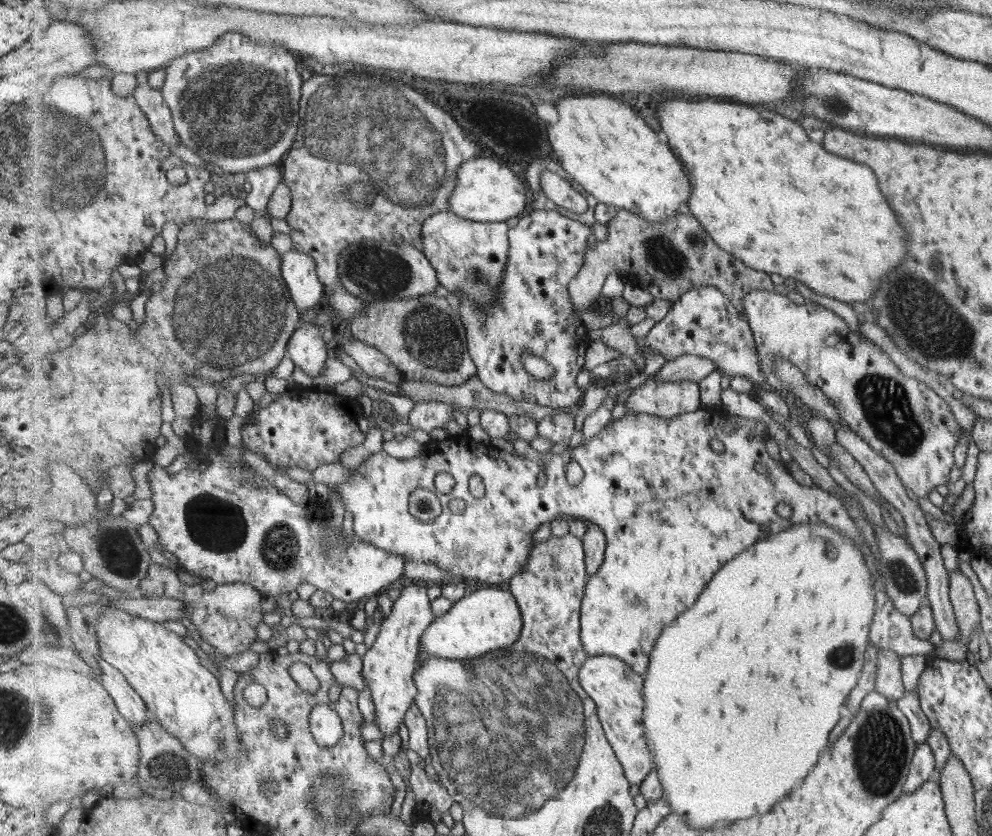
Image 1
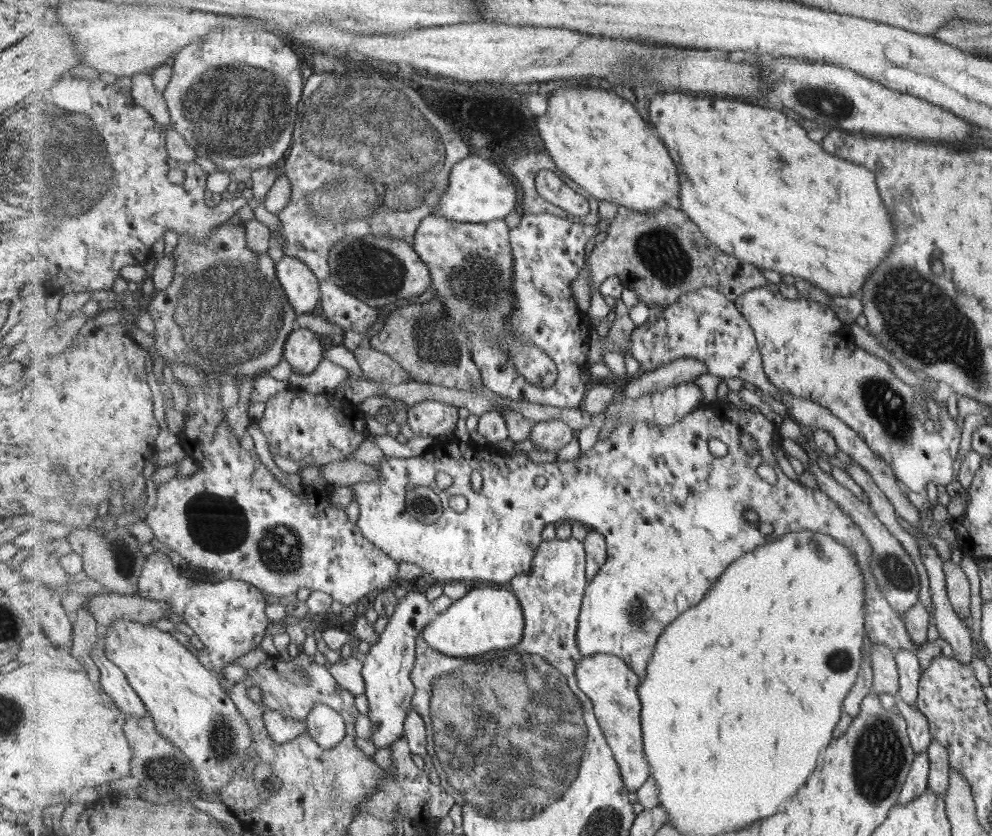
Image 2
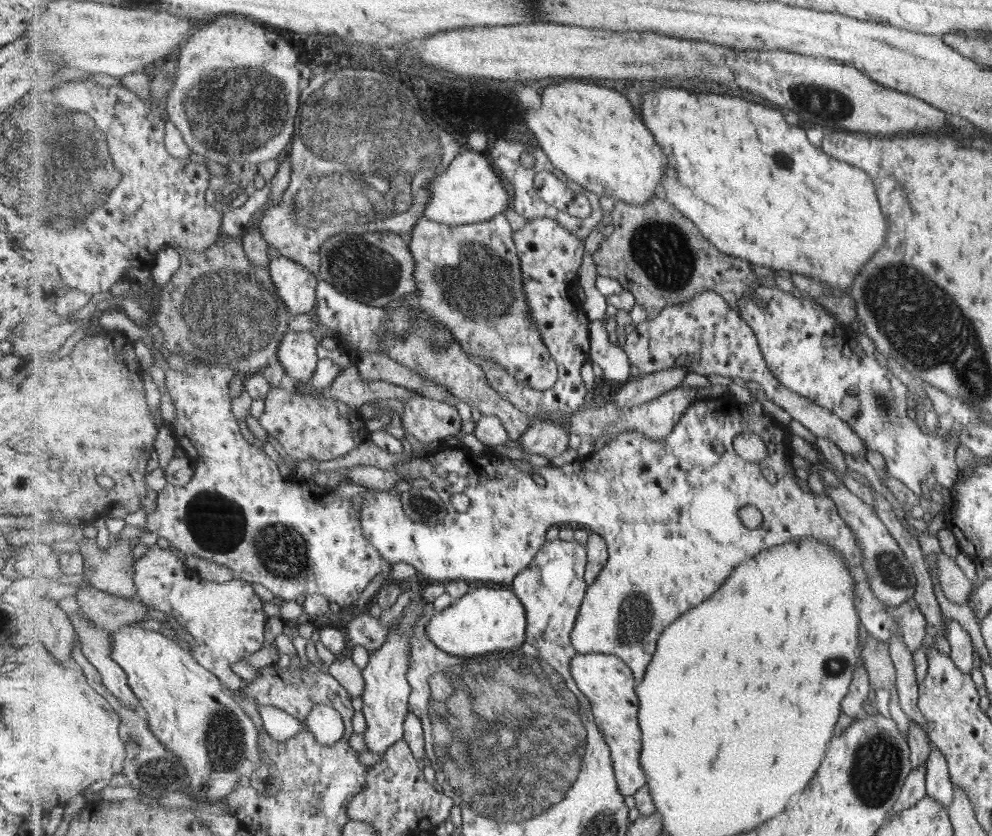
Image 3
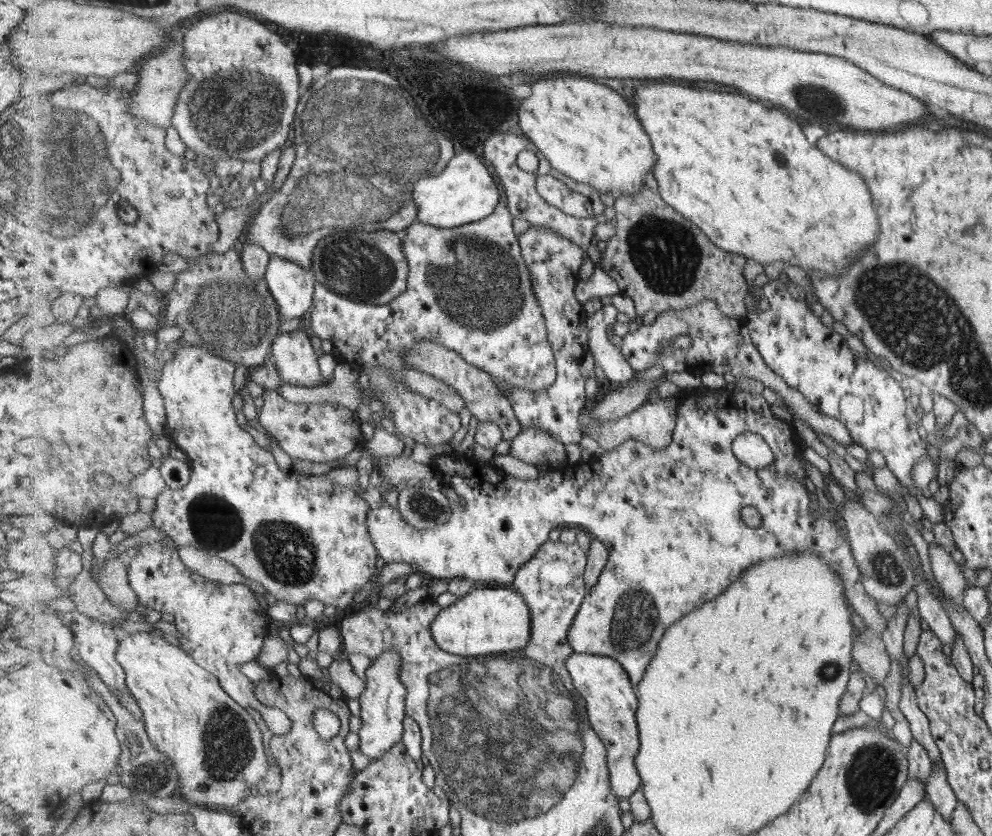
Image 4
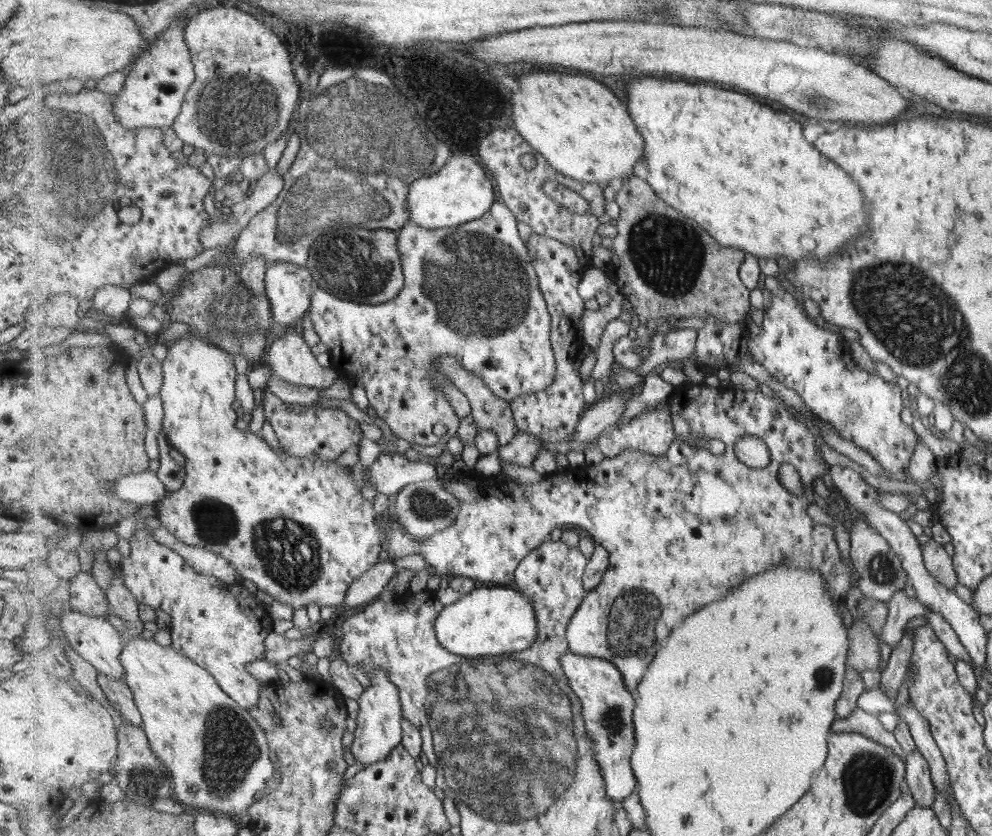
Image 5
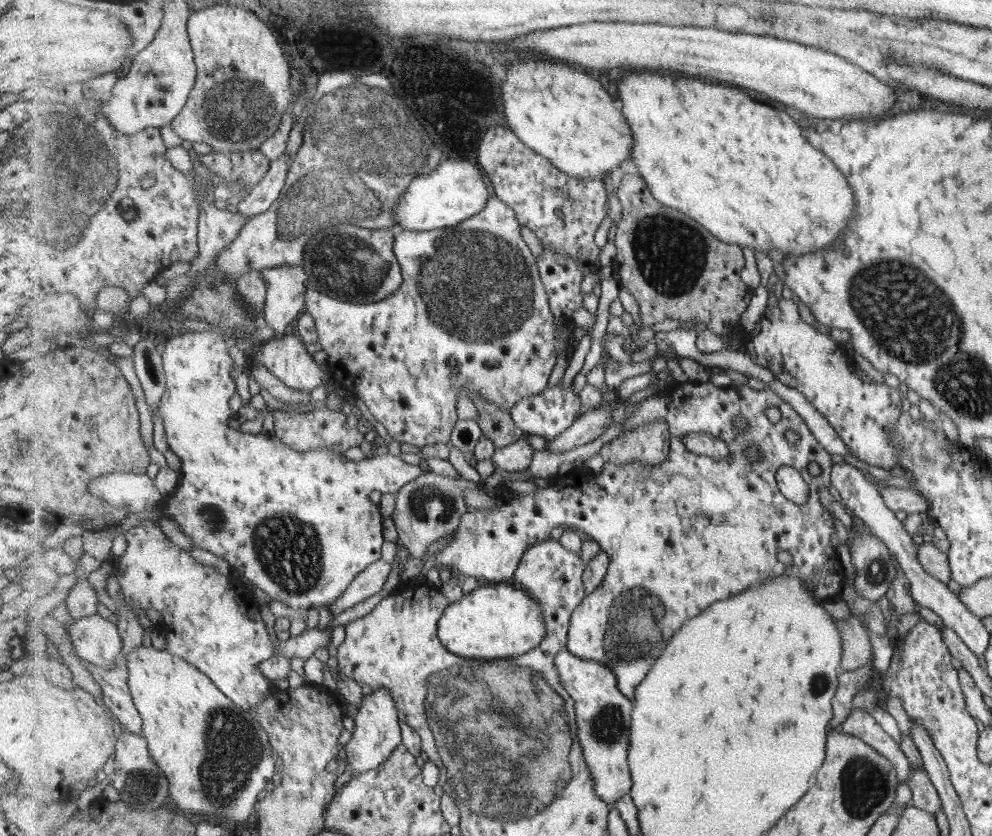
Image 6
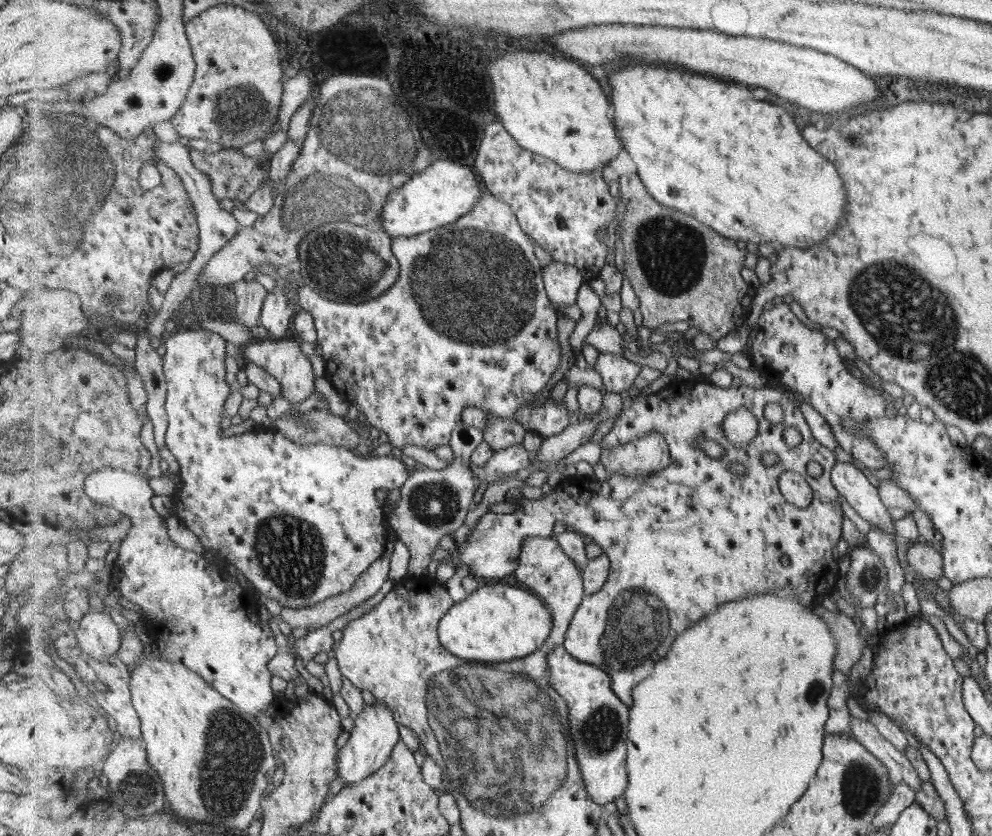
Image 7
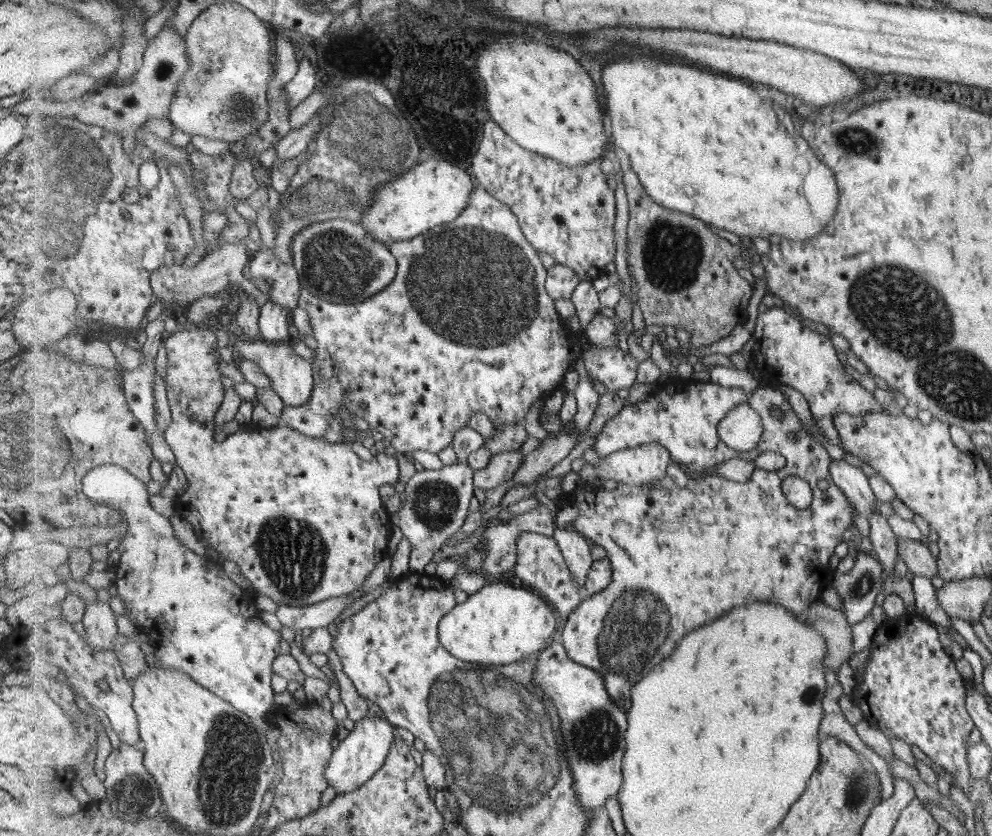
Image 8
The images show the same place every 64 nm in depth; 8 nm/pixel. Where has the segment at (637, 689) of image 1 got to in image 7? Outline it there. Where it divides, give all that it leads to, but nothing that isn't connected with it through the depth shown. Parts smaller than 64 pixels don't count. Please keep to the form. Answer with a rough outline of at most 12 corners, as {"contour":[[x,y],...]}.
{"contour":[[564,645],[550,686],[570,707],[587,792],[627,792],[630,710],[611,674]]}

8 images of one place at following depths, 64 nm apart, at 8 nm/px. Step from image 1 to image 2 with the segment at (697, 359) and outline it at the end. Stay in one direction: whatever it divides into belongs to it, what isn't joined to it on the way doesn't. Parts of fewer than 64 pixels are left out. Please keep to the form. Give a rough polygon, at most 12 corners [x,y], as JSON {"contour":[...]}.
{"contour":[[695,358],[640,373],[625,387],[627,398],[691,382],[709,366]]}

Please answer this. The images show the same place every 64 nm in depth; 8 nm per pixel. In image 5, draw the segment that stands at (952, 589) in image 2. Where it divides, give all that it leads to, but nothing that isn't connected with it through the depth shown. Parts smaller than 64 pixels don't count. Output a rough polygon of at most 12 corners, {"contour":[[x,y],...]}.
{"contour":[[929,540],[920,548],[927,573],[948,590],[956,586],[951,558]]}

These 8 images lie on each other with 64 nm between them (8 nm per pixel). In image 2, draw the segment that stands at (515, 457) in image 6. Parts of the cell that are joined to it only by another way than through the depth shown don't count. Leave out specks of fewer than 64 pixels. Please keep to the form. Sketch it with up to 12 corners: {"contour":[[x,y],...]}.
{"contour":[[560,419],[539,421],[531,440],[543,452],[565,448],[571,426]]}

